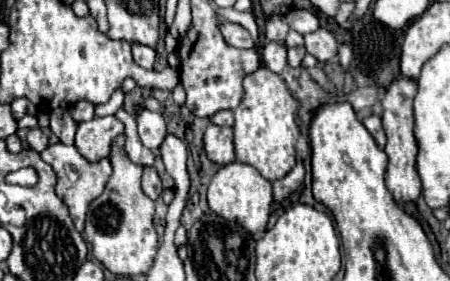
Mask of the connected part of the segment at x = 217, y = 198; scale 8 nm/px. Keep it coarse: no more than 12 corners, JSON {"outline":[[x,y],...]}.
{"outline":[[246,163],[224,165],[208,185],[208,207],[264,233],[272,183]]}

